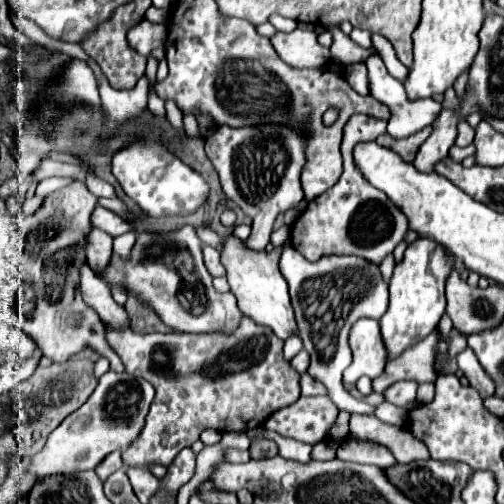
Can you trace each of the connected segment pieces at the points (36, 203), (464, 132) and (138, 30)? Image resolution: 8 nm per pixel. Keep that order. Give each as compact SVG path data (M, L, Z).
M40 196L26 198L26 200L22 202L22 214L30 216L30 214L32 214L32 212L36 212L36 210L38 210L42 204L44 204L44 198L40 198Z
M460 122L456 146L468 146L468 144L472 144L472 140L474 140L474 130L468 126L468 122Z
M142 20L128 32L128 42L134 46L140 54L148 56L150 50L162 46L166 40L166 26L164 24L152 24L148 20Z

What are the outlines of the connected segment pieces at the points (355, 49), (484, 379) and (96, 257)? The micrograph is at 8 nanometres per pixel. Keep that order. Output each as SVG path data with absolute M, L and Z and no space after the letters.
M328 26L328 30L334 34L336 48L332 48L332 58L338 58L342 64L354 64L354 62L364 62L366 56L378 54L378 50L372 48L360 48L356 42L352 42L346 34L342 34L336 26Z
M466 348L458 356L458 366L464 372L464 376L470 380L470 386L476 388L482 398L494 396L494 380L490 380L490 376L486 376L486 370L478 364L478 360L476 360L474 352L470 352L470 348Z
M90 228L90 236L86 236L86 260L90 268L104 268L112 256L112 236Z

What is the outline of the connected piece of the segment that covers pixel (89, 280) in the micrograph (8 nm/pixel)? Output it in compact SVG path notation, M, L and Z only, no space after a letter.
M84 264L82 272L80 272L80 292L82 292L82 298L86 300L86 304L90 308L94 308L98 312L98 316L112 328L122 328L122 326L130 324L124 308L114 302L114 298L110 294L110 286L102 278L98 278L88 268L88 264Z

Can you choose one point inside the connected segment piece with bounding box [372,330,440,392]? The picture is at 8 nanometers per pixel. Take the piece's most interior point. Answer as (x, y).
(416, 363)

